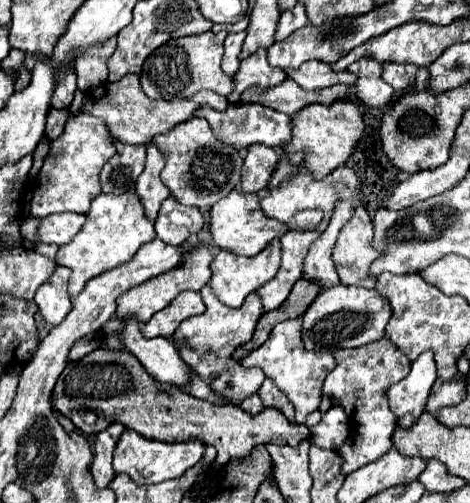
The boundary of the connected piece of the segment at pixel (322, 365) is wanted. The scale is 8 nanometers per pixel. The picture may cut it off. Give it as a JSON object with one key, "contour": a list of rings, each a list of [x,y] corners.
{"contour":[[[292,319],[292,321],[278,323],[272,335],[268,337],[268,343],[264,343],[262,347],[258,347],[256,351],[252,351],[248,357],[242,359],[242,365],[246,369],[250,367],[262,369],[266,377],[272,379],[274,385],[288,395],[288,399],[294,403],[296,423],[304,423],[306,415],[318,409],[320,399],[322,399],[324,379],[336,367],[332,353],[308,353],[302,345],[304,345],[302,343],[302,319]]]}

